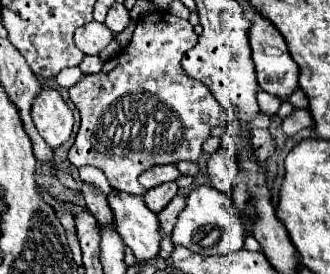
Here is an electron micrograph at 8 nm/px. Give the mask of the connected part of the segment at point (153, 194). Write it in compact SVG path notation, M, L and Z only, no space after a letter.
M164 183L164 185L148 189L146 195L144 195L144 203L152 213L160 213L172 201L172 197L176 193L178 193L178 185L176 183Z

